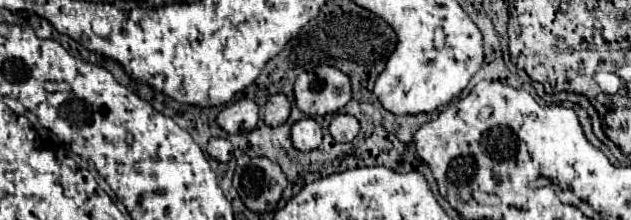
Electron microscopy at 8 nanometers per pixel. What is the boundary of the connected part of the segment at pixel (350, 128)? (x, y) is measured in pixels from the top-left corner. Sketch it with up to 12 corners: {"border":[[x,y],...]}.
{"border":[[338,113],[330,123],[336,143],[350,143],[360,131],[358,119]]}

